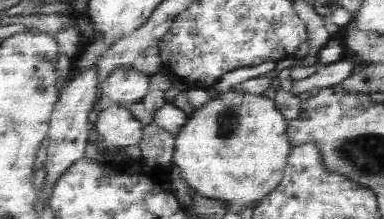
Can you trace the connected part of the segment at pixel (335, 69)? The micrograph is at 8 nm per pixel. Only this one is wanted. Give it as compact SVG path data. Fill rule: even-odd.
M350 56L344 60L334 62L334 64L327 64L321 66L320 69L314 74L300 80L293 80L290 93L298 96L298 94L310 91L312 88L331 88L339 85L343 80L346 80L352 76L354 67L359 62L356 59L351 59Z

